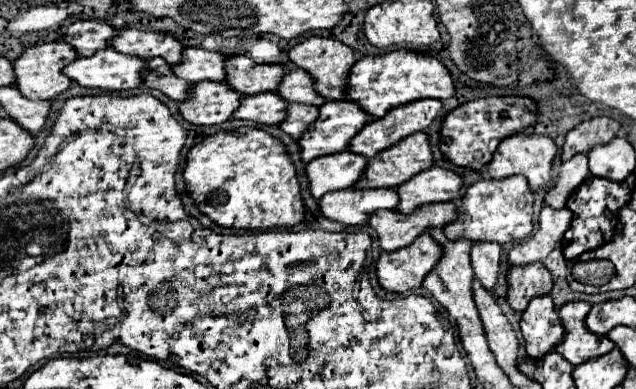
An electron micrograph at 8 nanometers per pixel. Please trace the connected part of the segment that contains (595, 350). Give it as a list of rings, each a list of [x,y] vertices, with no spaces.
[[[570,301],[564,303],[558,311],[564,325],[564,341],[556,347],[556,351],[572,365],[580,365],[588,359],[600,357],[602,353],[608,353],[614,347],[606,335],[594,335],[584,325],[590,307],[592,305],[586,301]]]

